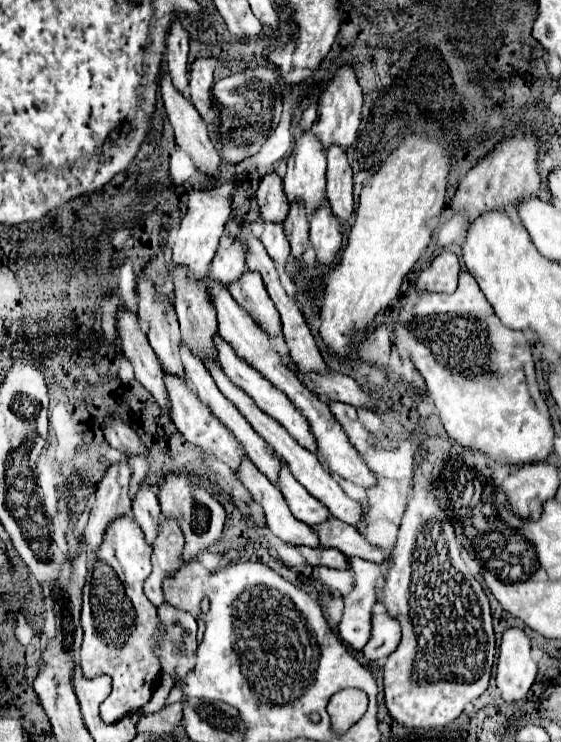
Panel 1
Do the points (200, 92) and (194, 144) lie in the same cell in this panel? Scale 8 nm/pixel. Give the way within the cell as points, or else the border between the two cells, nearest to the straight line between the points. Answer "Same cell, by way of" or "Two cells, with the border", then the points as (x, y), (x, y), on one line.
Two cells, with the border (188, 94), (197, 112), (201, 114), (203, 120), (210, 126)

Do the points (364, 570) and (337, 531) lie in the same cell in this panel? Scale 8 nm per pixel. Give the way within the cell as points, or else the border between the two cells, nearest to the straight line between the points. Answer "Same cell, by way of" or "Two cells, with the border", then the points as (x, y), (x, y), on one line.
Two cells, with the border (348, 558), (362, 558), (384, 566)

